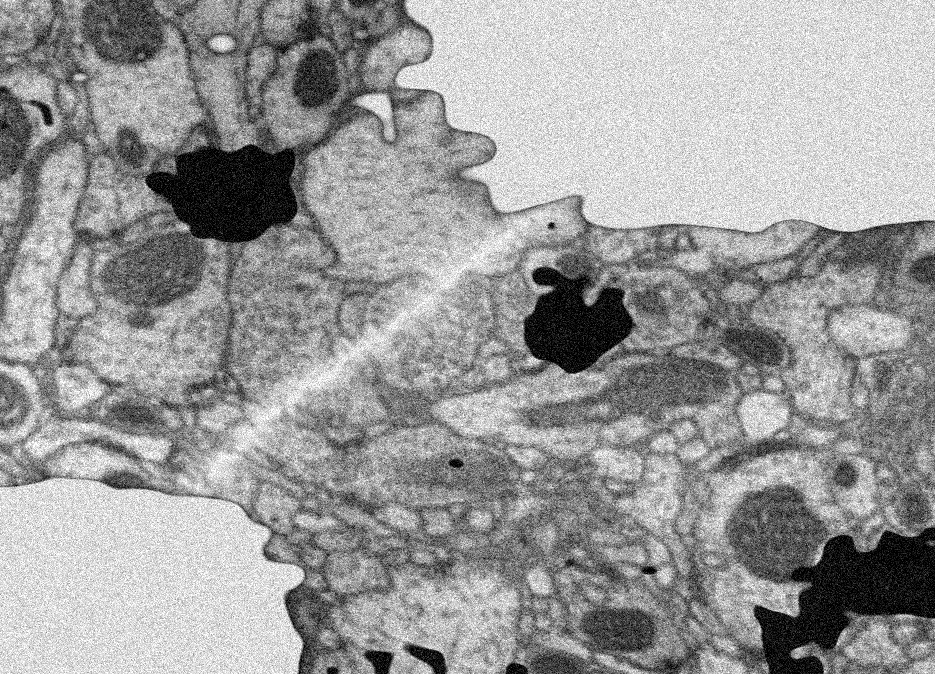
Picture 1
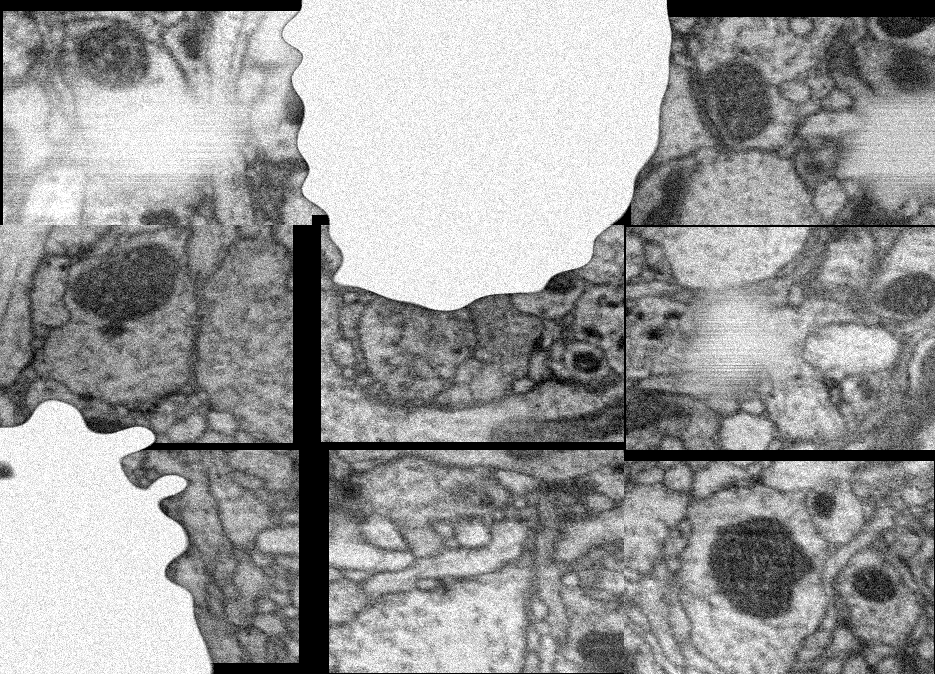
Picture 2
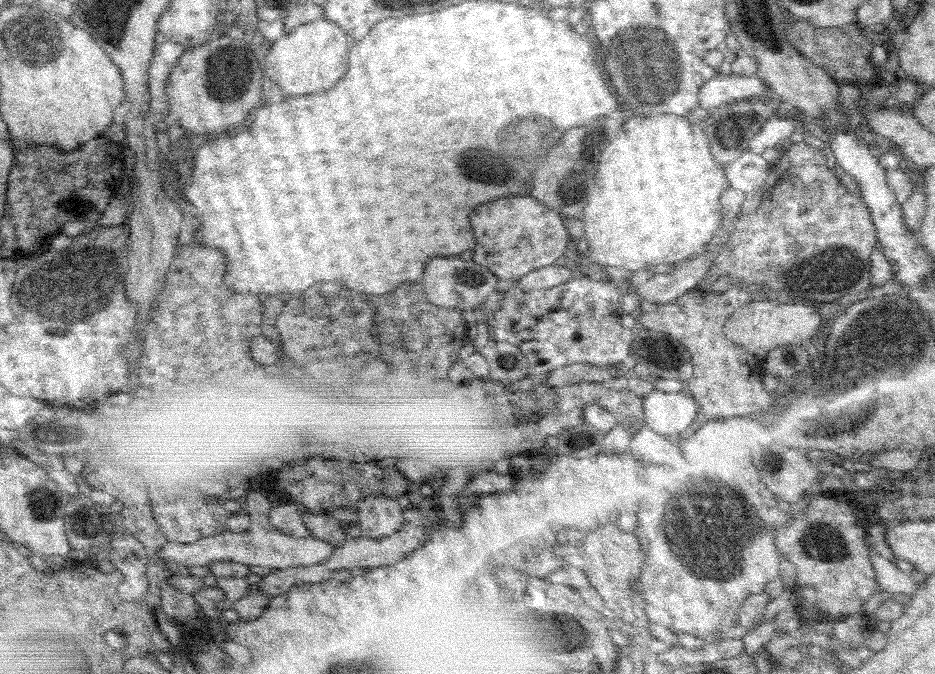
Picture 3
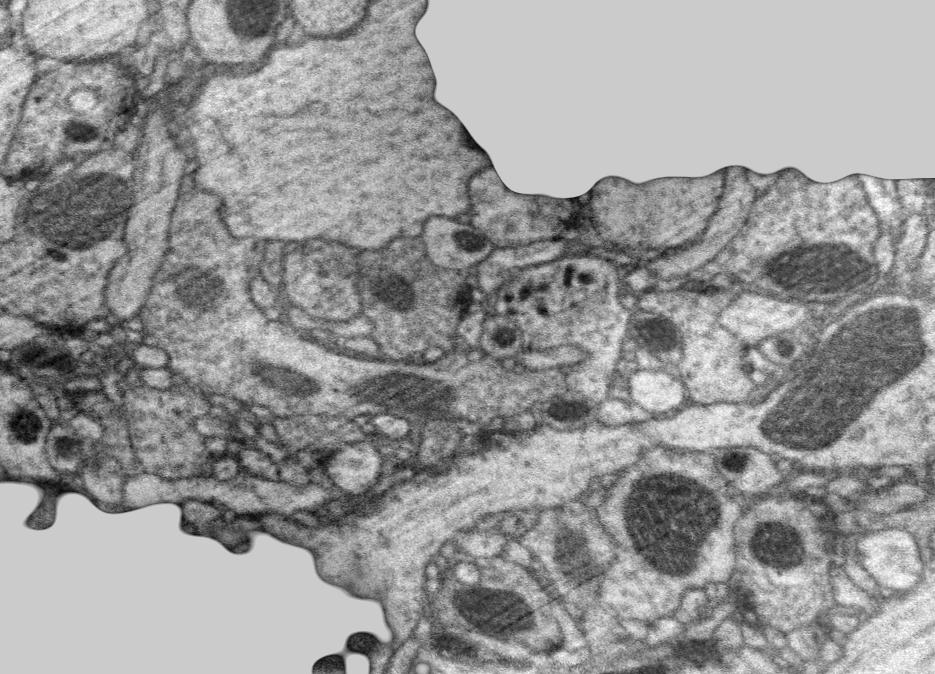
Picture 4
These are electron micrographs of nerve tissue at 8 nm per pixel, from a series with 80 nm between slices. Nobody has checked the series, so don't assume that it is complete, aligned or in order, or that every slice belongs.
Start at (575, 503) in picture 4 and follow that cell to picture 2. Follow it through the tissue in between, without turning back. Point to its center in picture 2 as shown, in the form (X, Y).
(651, 595)

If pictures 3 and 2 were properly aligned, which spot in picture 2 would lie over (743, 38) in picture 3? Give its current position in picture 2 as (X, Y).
(829, 75)

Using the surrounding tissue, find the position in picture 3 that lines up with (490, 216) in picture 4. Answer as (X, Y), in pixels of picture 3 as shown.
(485, 251)

